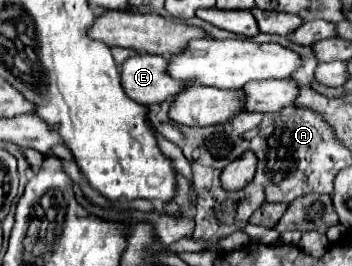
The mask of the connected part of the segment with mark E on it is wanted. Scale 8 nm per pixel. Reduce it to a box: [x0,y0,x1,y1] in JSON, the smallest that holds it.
[120,54,186,106]

